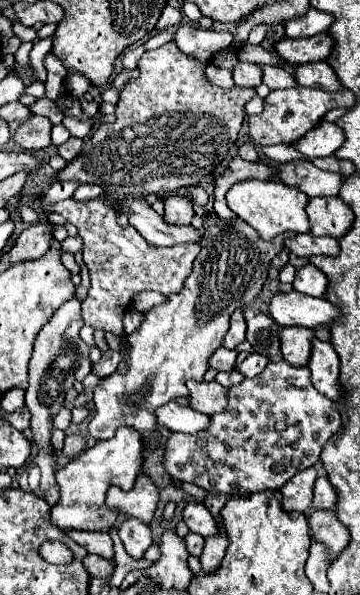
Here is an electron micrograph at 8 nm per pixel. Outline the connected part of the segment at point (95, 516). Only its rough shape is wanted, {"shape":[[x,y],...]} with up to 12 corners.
{"shape":[[118,429],[56,471],[50,521],[68,531],[108,531],[110,485],[132,489],[140,433]]}

